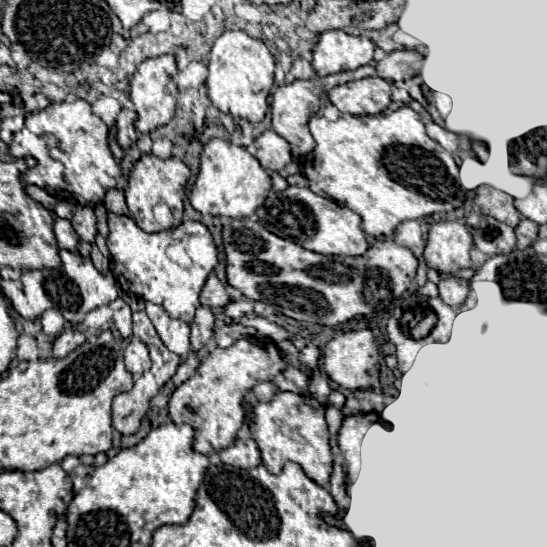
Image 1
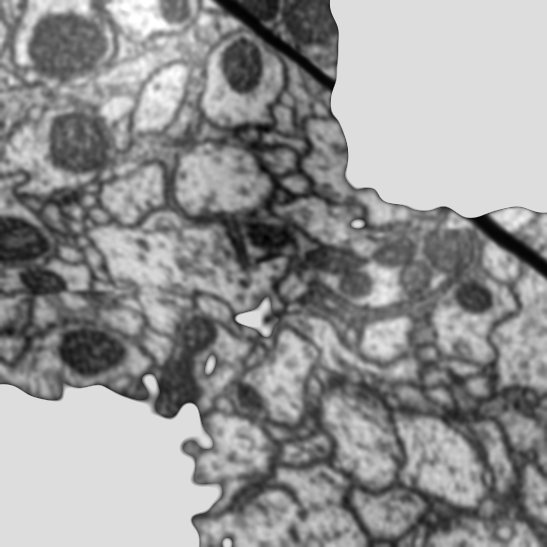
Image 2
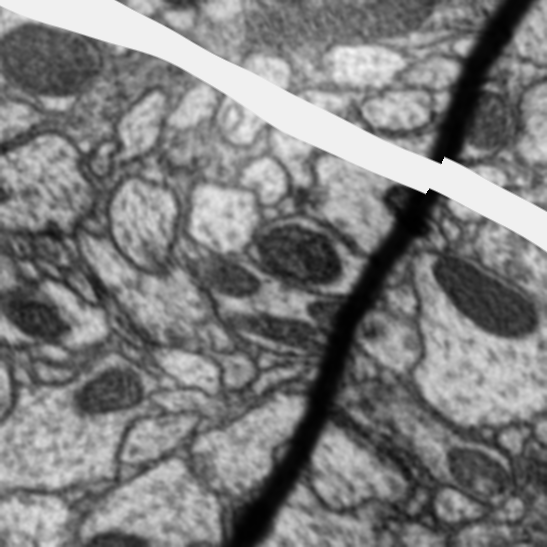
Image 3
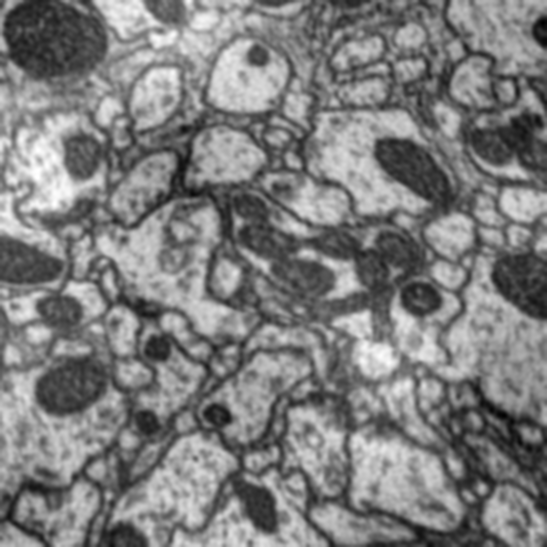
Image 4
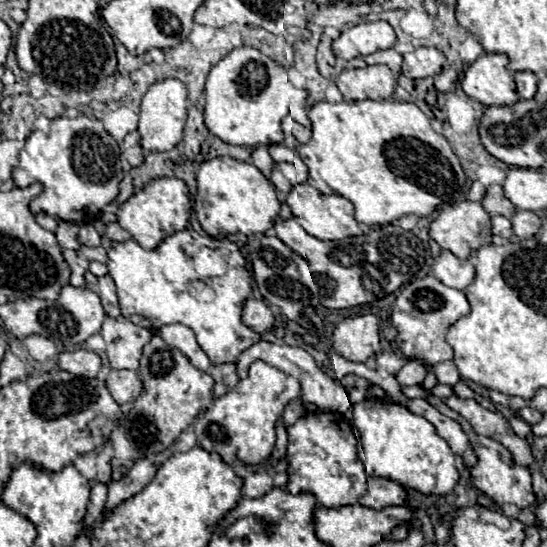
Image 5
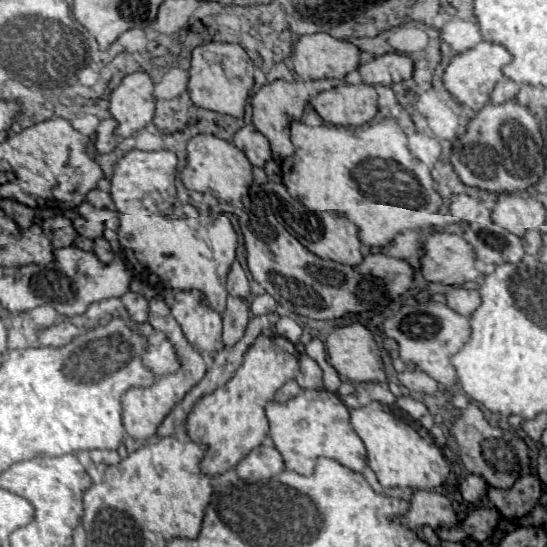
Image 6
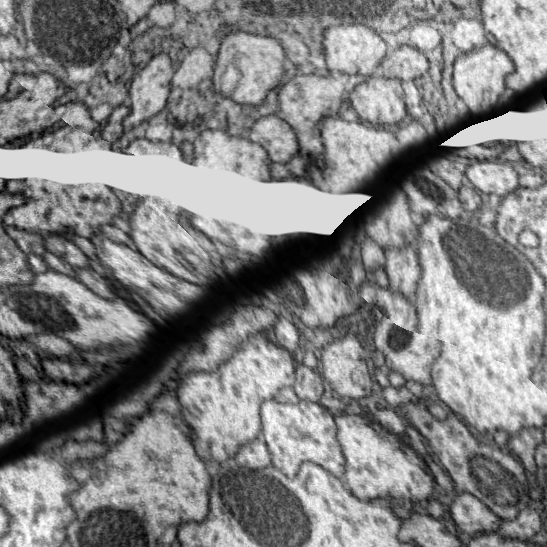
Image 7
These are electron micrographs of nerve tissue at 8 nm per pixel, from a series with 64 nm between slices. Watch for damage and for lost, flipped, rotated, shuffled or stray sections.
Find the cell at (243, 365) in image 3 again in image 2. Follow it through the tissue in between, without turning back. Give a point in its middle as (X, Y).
(258, 354)

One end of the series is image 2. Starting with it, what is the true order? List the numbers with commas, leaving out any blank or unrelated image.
2, 5, 4, 1, 6, 7, 3

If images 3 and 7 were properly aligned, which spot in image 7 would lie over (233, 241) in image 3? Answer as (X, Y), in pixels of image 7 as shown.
(250, 241)

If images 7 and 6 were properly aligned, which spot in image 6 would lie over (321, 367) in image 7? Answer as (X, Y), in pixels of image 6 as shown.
(324, 351)

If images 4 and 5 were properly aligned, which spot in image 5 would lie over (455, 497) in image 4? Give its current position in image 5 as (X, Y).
(445, 455)

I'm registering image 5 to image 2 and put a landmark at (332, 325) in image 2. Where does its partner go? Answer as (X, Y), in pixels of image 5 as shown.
(312, 356)

